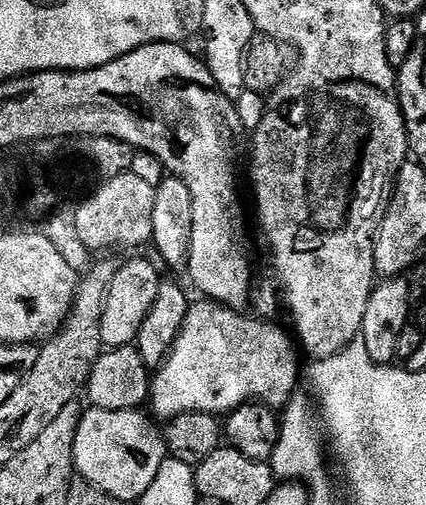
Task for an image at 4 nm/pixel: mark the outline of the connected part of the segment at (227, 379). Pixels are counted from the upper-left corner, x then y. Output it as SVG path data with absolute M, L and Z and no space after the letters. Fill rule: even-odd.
M199 300L196 306L195 303L188 305L183 326L176 334L175 341L170 343L170 353L151 378L149 406L152 406L162 420L170 420L193 411L223 416L238 406L246 406L248 402L257 402L272 408L287 405L301 377L300 355L297 353L296 343L282 325L270 320L260 320L255 316L250 317L246 318L238 309L220 306L210 300Z

